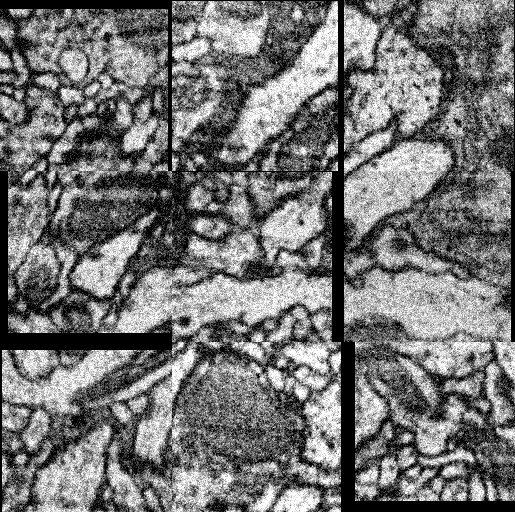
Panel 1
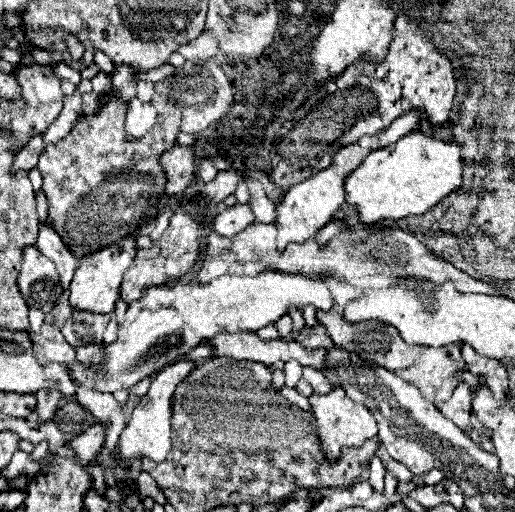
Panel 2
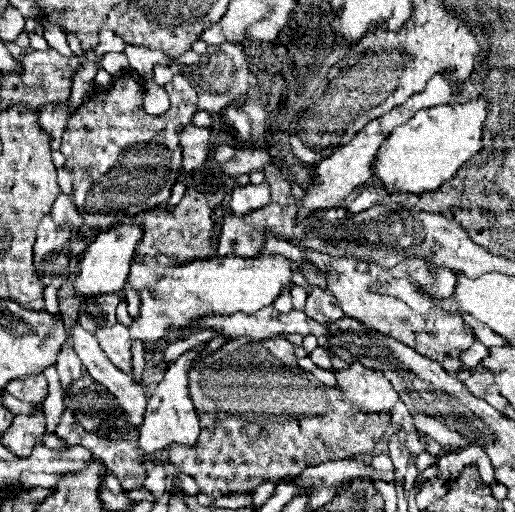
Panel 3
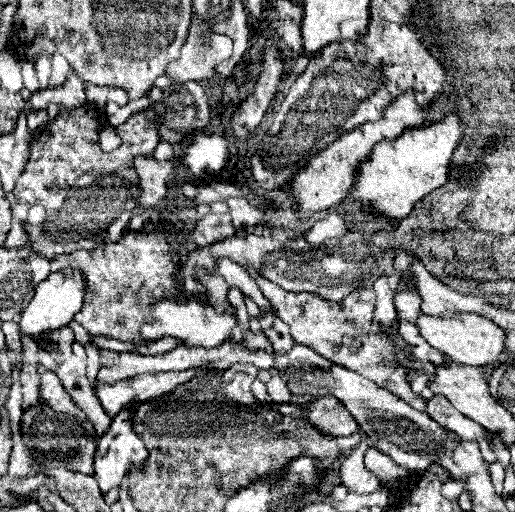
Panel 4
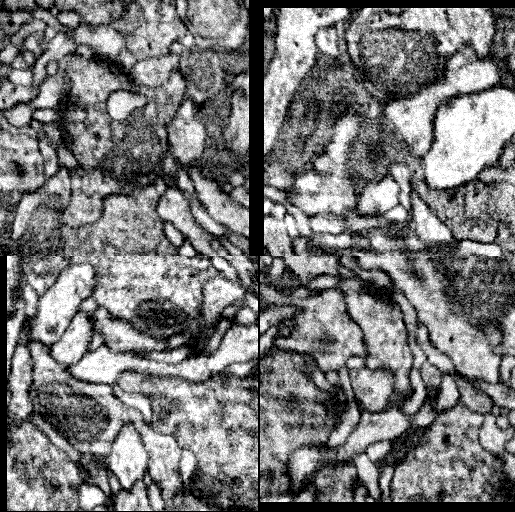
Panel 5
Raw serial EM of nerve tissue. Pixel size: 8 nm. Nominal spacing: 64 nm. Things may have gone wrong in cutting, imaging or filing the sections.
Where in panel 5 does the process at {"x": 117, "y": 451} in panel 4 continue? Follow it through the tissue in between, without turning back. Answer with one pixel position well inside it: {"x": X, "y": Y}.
{"x": 129, "y": 460}

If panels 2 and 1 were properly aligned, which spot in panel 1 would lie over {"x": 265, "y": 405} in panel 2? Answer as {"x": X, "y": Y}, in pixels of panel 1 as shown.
{"x": 262, "y": 405}

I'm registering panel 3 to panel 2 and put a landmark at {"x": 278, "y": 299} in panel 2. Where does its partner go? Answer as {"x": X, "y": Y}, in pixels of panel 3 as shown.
{"x": 292, "y": 276}

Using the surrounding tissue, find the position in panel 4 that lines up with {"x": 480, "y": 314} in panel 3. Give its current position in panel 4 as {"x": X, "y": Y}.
{"x": 433, "y": 343}

